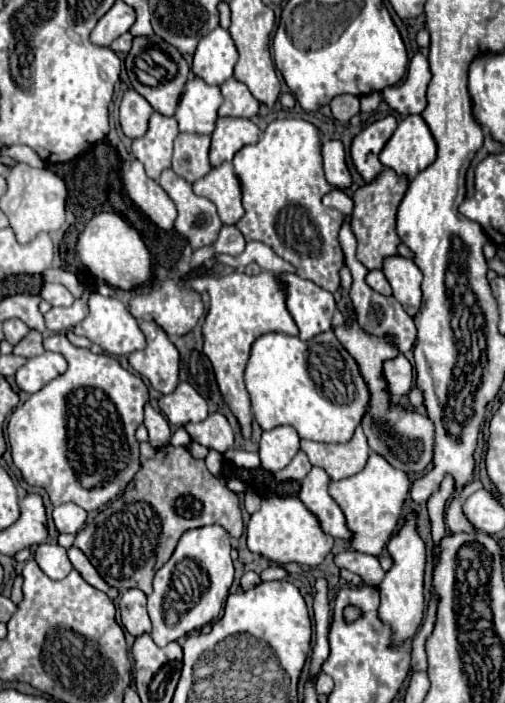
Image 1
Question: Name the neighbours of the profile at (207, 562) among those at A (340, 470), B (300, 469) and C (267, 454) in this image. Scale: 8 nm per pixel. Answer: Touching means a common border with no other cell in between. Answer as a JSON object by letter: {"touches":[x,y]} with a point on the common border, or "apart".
{"A":"apart","B":"apart","C":"apart"}

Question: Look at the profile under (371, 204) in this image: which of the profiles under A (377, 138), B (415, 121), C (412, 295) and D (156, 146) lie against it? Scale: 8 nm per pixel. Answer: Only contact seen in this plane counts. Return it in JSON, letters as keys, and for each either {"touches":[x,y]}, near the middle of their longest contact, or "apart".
{"A":{"touches":[376,177]},"B":{"touches":[398,173]},"C":{"touches":[387,258]},"D":"apart"}

